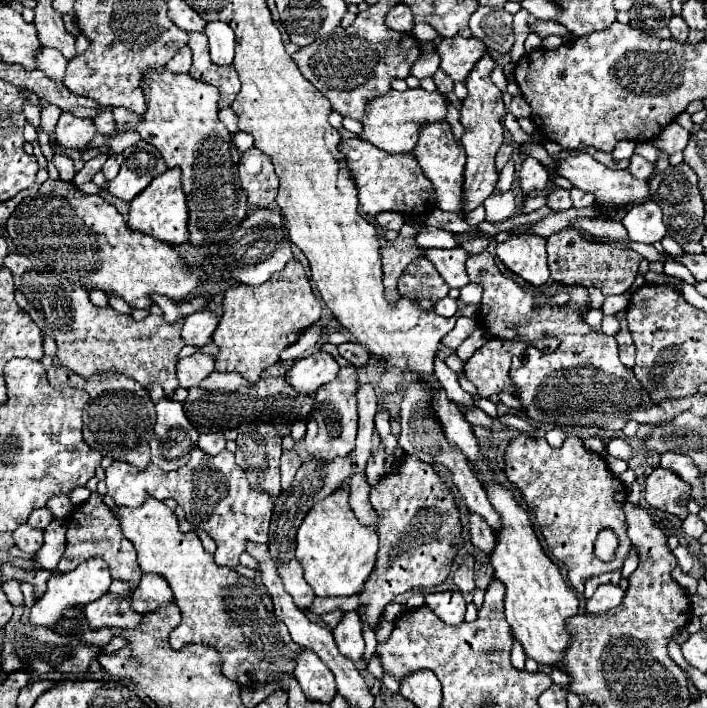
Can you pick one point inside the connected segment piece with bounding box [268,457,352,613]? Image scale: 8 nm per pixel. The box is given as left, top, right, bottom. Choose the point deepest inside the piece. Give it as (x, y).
(314, 481)

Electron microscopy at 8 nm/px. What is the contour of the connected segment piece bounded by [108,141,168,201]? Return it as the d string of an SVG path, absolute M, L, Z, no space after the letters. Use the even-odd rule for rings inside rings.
M138 141L136 145L128 147L122 157L124 163L120 173L108 183L108 191L122 201L132 201L154 177L168 169L160 151L146 141Z

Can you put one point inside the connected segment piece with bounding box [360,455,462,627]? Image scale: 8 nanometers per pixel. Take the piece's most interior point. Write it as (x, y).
(415, 506)

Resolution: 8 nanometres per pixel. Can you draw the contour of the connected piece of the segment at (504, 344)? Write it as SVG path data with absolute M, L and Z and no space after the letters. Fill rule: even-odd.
M488 339L488 343L466 361L464 375L478 387L480 397L490 397L500 391L508 391L514 395L514 387L510 383L508 371L514 355L526 351L528 347L538 347L544 354L554 352L558 347L556 339L540 339L534 343L524 341L504 341L504 339Z

